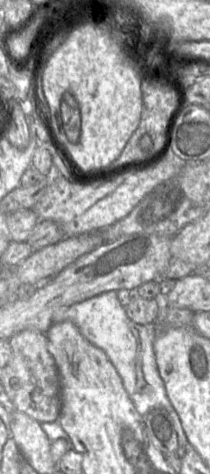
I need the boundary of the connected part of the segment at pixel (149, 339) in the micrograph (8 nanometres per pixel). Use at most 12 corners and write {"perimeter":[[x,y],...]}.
{"perimeter":[[117,291],[67,308],[72,321],[107,354],[141,416],[170,414],[153,348],[154,326],[133,322]]}

